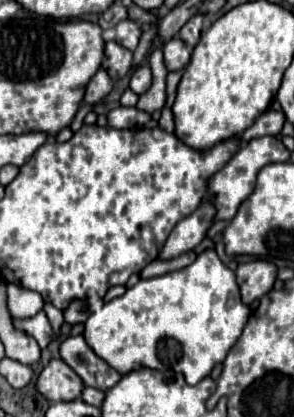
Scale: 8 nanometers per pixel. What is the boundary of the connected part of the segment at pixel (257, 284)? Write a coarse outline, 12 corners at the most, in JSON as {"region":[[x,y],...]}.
{"region":[[265,260],[239,264],[243,304],[273,288],[277,268]]}

